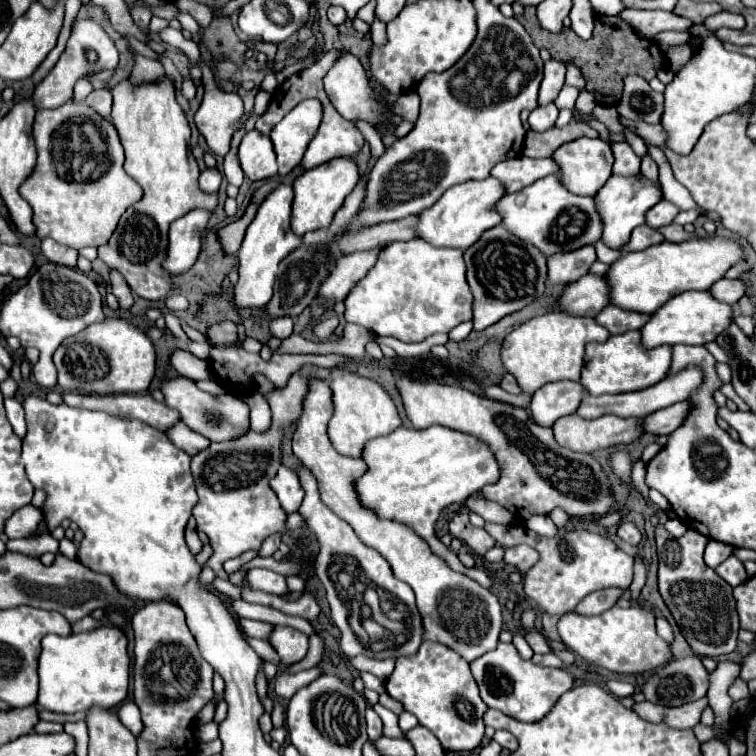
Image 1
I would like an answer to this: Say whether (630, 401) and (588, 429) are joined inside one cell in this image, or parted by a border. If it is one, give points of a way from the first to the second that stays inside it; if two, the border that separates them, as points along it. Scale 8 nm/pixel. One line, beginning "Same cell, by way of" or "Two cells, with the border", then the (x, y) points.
Two cells, with the border (576, 413), (579, 416), (581, 416), (581, 418), (584, 419), (595, 419), (609, 414), (624, 419), (642, 419)

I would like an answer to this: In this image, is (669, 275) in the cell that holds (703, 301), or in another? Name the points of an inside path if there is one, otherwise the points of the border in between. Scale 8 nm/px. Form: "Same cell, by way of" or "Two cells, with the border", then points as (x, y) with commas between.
Two cells, with the border (649, 316), (656, 309), (659, 309), (660, 305), (663, 305), (673, 296), (678, 296), (680, 293), (708, 291)

